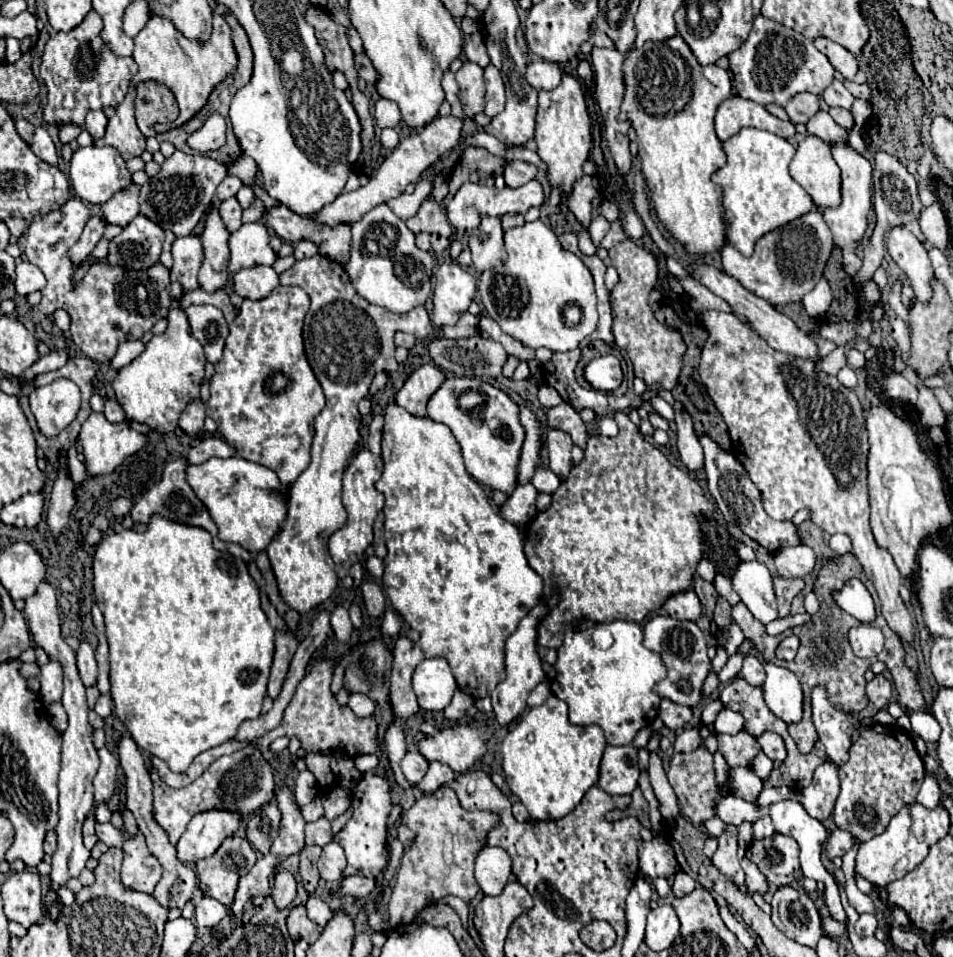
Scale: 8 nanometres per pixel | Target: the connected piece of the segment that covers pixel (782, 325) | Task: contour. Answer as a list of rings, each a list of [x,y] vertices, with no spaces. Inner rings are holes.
[[[700,263],[700,265],[698,265],[698,275],[700,275],[700,283],[706,285],[714,295],[718,295],[718,297],[722,297],[724,301],[728,301],[730,307],[732,307],[732,311],[734,311],[736,315],[746,317],[746,319],[750,321],[752,329],[758,331],[758,333],[768,341],[770,347],[774,347],[774,349],[778,349],[778,351],[784,351],[784,353],[790,353],[790,355],[796,355],[796,357],[818,359],[818,355],[816,355],[816,345],[814,345],[814,341],[810,341],[808,333],[800,331],[786,315],[778,313],[768,301],[764,301],[764,299],[760,299],[758,295],[754,295],[752,291],[744,289],[736,279],[726,277],[726,273],[718,271],[716,267],[708,267],[708,265],[702,265],[702,263]]]

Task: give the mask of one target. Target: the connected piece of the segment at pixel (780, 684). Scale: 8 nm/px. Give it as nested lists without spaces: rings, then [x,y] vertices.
[[[766,663],[766,681],[762,685],[768,709],[786,723],[802,719],[802,687],[798,677],[778,665]]]

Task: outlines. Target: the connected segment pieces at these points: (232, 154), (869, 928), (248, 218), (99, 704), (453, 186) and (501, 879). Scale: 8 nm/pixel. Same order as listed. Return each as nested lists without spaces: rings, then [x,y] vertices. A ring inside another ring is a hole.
[[[228,127],[228,143],[226,143],[224,147],[220,147],[220,149],[216,149],[216,151],[208,151],[208,153],[204,153],[204,155],[214,157],[216,161],[222,161],[222,163],[230,165],[234,159],[240,157],[240,153],[242,153],[242,151],[240,151],[240,145],[238,145],[238,141],[236,141],[232,129]]]
[[[860,915],[858,923],[854,925],[858,935],[874,935],[876,933],[876,917],[874,915]]]
[[[256,199],[256,201],[254,201],[254,205],[252,205],[252,207],[248,207],[248,209],[244,211],[244,215],[242,215],[242,221],[244,221],[244,223],[258,221],[258,219],[262,217],[262,211],[264,211],[264,207],[262,207],[260,199]]]
[[[102,693],[102,695],[98,697],[94,711],[96,711],[102,719],[106,719],[106,717],[112,715],[112,697],[110,697],[110,693]]]
[[[466,147],[458,165],[454,165],[450,175],[450,195],[454,195],[466,181],[486,181],[492,175],[504,173],[506,161],[488,153],[484,147]]]
[[[486,845],[476,857],[476,881],[484,895],[500,895],[512,875],[512,859],[502,847]]]

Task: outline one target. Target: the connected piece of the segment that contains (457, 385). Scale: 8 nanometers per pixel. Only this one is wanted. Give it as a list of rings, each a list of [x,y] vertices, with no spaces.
[[[450,375],[430,397],[428,417],[450,427],[462,449],[466,471],[478,483],[502,491],[508,497],[514,493],[518,487],[518,461],[526,433],[520,423],[520,407],[504,391],[480,379]]]

